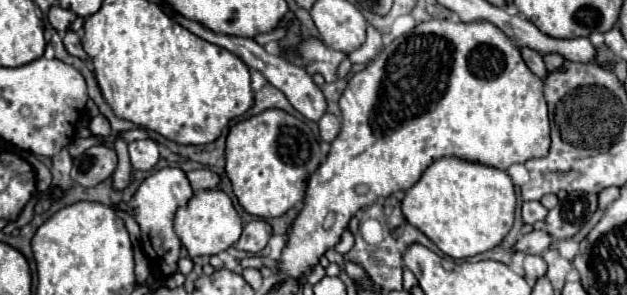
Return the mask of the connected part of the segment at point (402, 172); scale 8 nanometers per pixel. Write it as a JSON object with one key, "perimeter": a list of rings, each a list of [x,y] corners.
{"perimeter":[[[428,20],[428,22],[420,22],[414,26],[414,30],[408,36],[396,38],[390,46],[386,46],[376,60],[372,60],[362,72],[354,74],[346,86],[346,90],[340,96],[340,110],[342,110],[342,132],[340,136],[332,142],[330,154],[326,156],[326,160],[320,164],[320,168],[308,178],[308,188],[306,188],[306,206],[302,208],[302,212],[298,214],[298,218],[292,224],[292,234],[288,238],[286,248],[282,250],[282,258],[280,258],[280,268],[288,274],[288,276],[306,276],[308,270],[318,264],[318,258],[332,246],[336,246],[336,242],[340,240],[344,228],[348,226],[350,218],[360,210],[370,206],[376,198],[386,198],[398,190],[408,190],[412,188],[418,178],[422,176],[422,172],[436,160],[444,158],[444,156],[458,156],[464,160],[472,160],[472,162],[480,162],[486,166],[494,166],[500,170],[506,170],[510,164],[516,162],[526,162],[530,158],[542,158],[548,154],[550,148],[550,120],[546,114],[546,100],[544,100],[544,92],[542,92],[544,84],[538,76],[534,76],[530,72],[530,68],[524,64],[520,50],[508,40],[508,36],[504,36],[504,32],[500,32],[500,28],[496,28],[494,24],[480,20],[480,22],[452,22],[452,20]]]}

